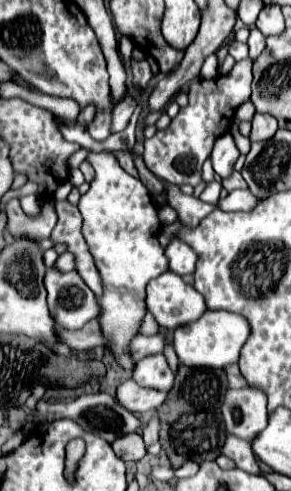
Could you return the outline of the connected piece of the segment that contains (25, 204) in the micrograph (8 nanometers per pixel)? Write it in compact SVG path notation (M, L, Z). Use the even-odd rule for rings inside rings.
M24 196L20 198L22 210L28 212L28 216L36 216L42 210L42 200L38 200L38 196Z

